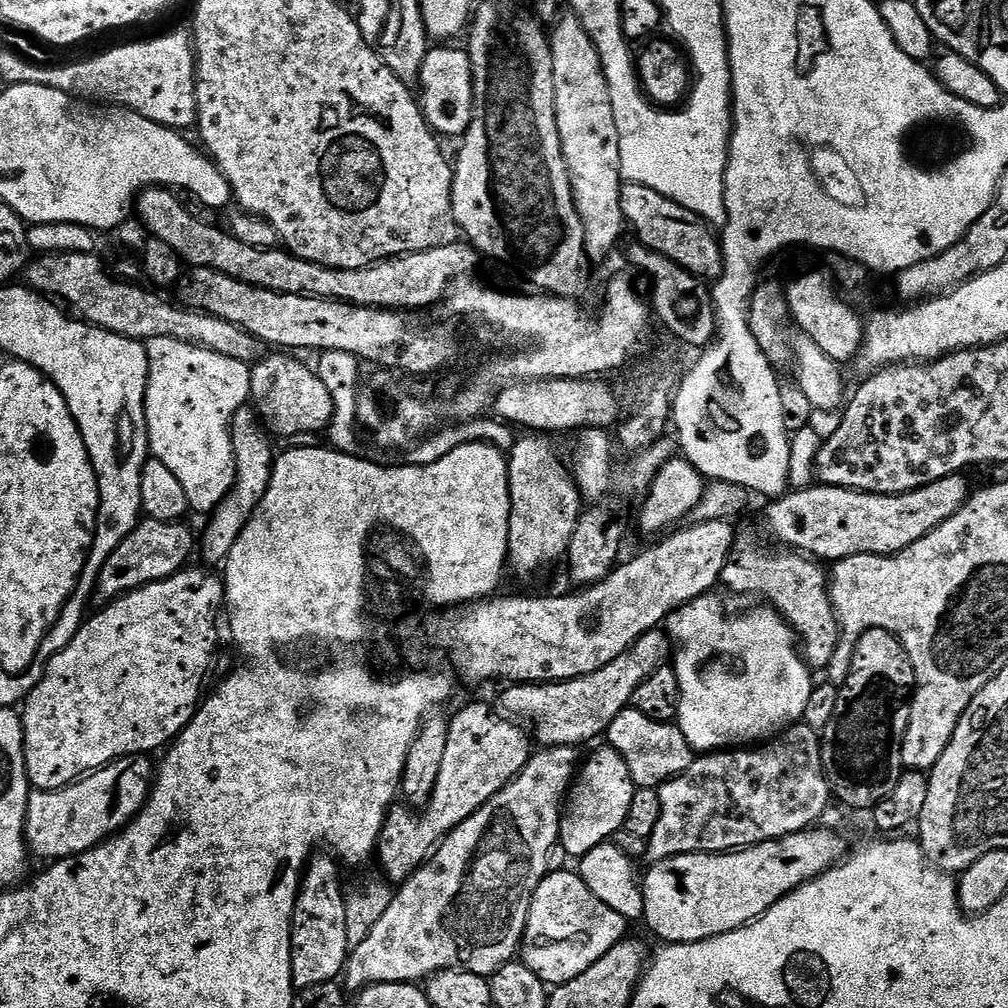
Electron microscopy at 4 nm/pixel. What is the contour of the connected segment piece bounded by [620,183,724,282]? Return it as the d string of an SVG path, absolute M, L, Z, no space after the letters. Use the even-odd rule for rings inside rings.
M625 183L620 190L620 201L624 219L630 225L631 231L632 228L636 231L635 239L639 243L670 258L705 282L715 282L724 275L724 250L721 241L701 216L658 194L658 190L650 190L650 186Z

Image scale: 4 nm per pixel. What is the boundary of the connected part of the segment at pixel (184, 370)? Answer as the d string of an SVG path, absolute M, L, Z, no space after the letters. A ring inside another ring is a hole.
M167 336L166 338L150 338L144 344L144 349L148 355L148 385L144 391L144 413L146 414L146 426L148 427L148 450L149 453L158 461L163 462L173 474L178 478L182 485L182 491L186 494L186 502L193 513L205 512L211 514L222 502L224 497L232 488L236 478L236 458L231 446L231 420L235 412L245 407L250 400L250 374L251 367L234 358L226 358L226 354L214 354L214 350L206 350L197 344L190 342L178 342L178 338Z

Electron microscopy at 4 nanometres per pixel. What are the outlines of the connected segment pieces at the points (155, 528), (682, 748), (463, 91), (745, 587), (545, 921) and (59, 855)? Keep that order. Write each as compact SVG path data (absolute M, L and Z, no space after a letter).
M141 519L128 537L116 547L114 554L106 558L96 579L95 599L100 599L100 602L111 602L136 588L165 580L175 572L181 571L189 563L188 555L191 552L193 554L198 544L197 537L192 537L192 532L186 525L184 522Z
M630 706L623 708L614 718L606 740L615 752L622 754L622 762L626 762L637 788L659 789L667 780L682 775L694 759L694 749L690 742L686 742L686 734L682 734L679 724L654 722L654 718L646 718L646 714L638 714L638 710Z
M456 46L429 47L418 81L418 103L433 132L460 138L472 121L472 63L463 47L452 47Z
M737 531L726 566L722 566L720 584L736 596L753 596L756 599L753 601L775 608L799 637L798 648L809 669L827 669L842 645L840 621L832 607L829 577L815 559L795 550L764 548L765 537L761 536L756 532Z
M549 871L539 883L531 899L530 914L521 945L520 960L547 986L565 984L588 970L608 953L618 941L625 939L630 922L610 909L591 893L575 871Z
M123 756L64 788L29 791L24 823L24 842L29 853L43 862L64 860L123 832L148 802L150 781L154 776L154 764L148 760L151 759Z

